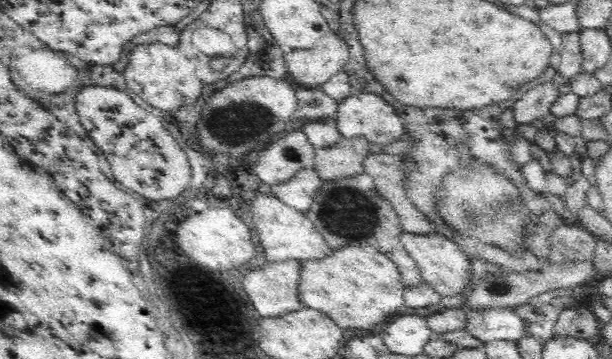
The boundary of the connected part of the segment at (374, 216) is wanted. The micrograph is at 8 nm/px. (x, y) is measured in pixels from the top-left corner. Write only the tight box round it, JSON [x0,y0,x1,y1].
[305,173,421,288]

